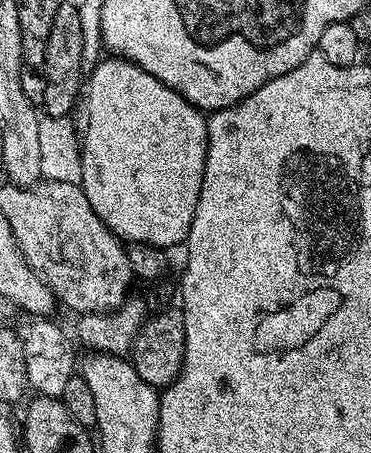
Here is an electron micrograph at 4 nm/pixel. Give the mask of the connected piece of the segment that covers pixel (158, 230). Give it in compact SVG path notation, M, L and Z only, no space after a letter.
M114 55L106 58L96 67L85 81L85 99L87 95L87 130L81 133L81 150L83 161L82 187L85 199L89 199L89 207L105 223L110 233L127 243L137 245L155 245L158 249L170 250L171 245L182 246L189 235L189 227L193 223L193 215L197 211L197 199L201 195L201 179L205 175L205 159L207 158L207 117L204 110L197 108L193 103L186 101L181 94L165 87L161 79L149 75L132 61L125 61Z

